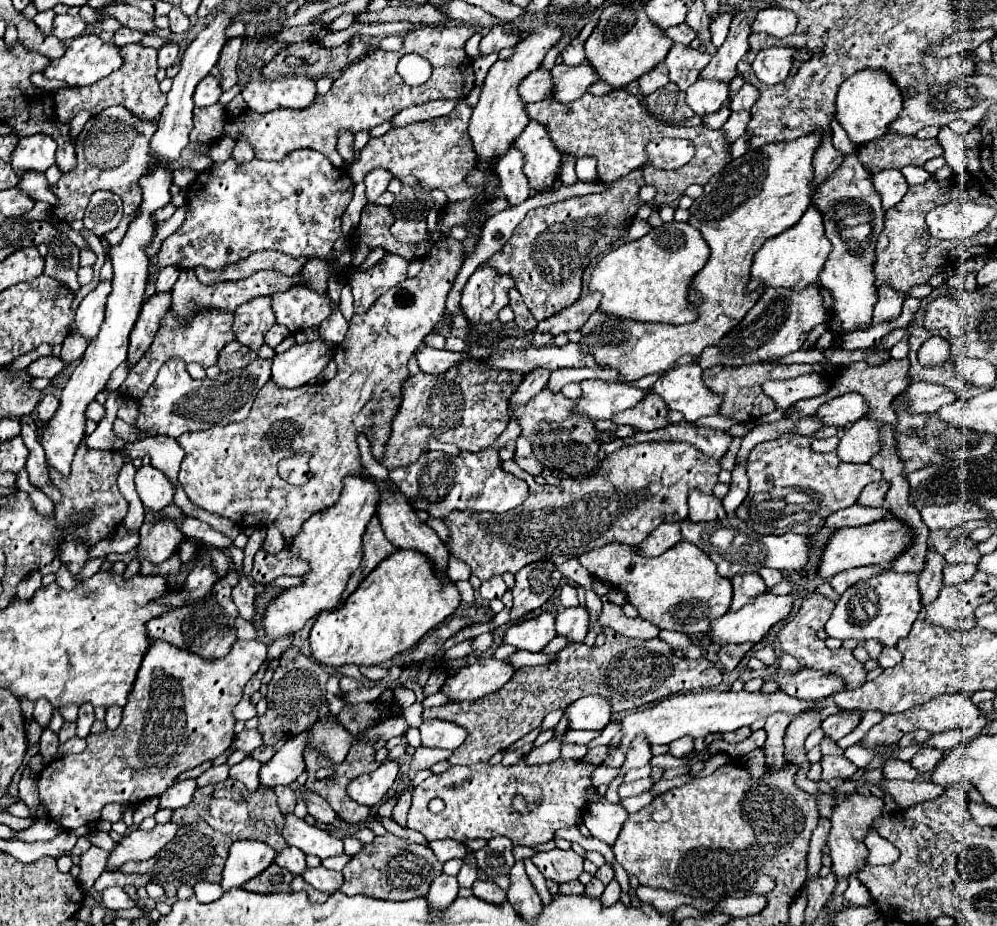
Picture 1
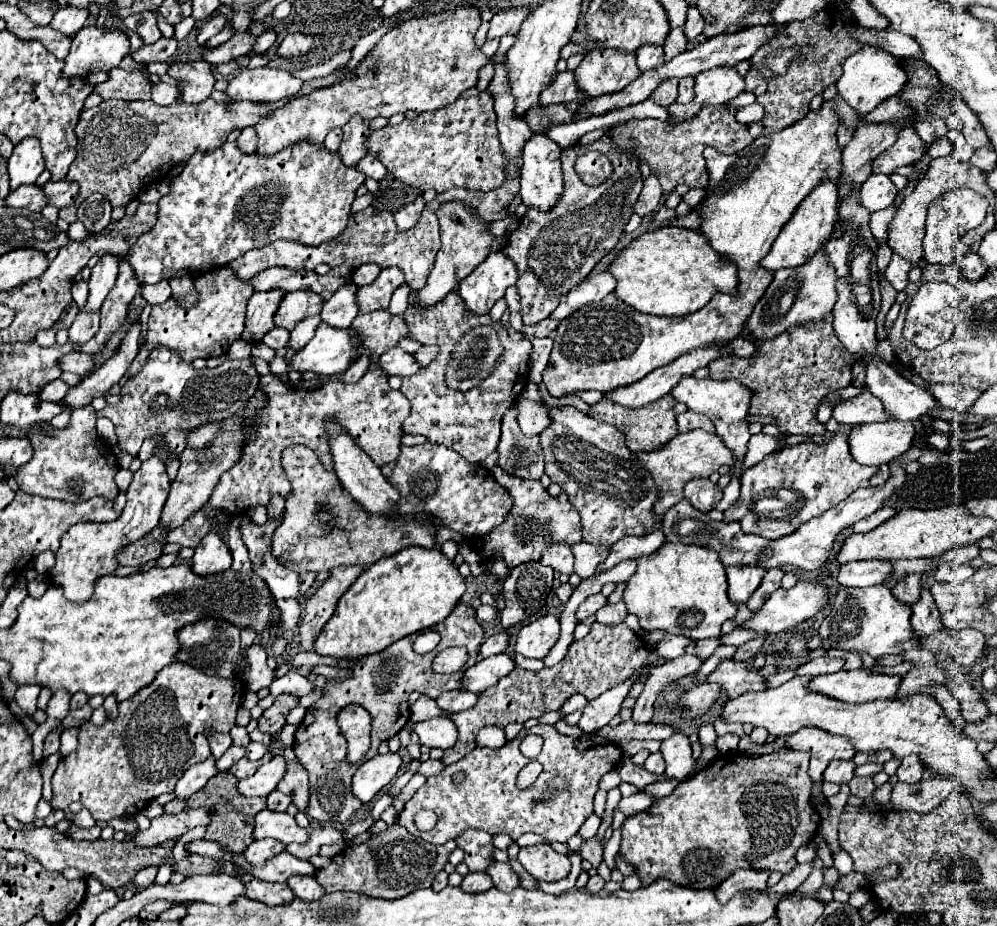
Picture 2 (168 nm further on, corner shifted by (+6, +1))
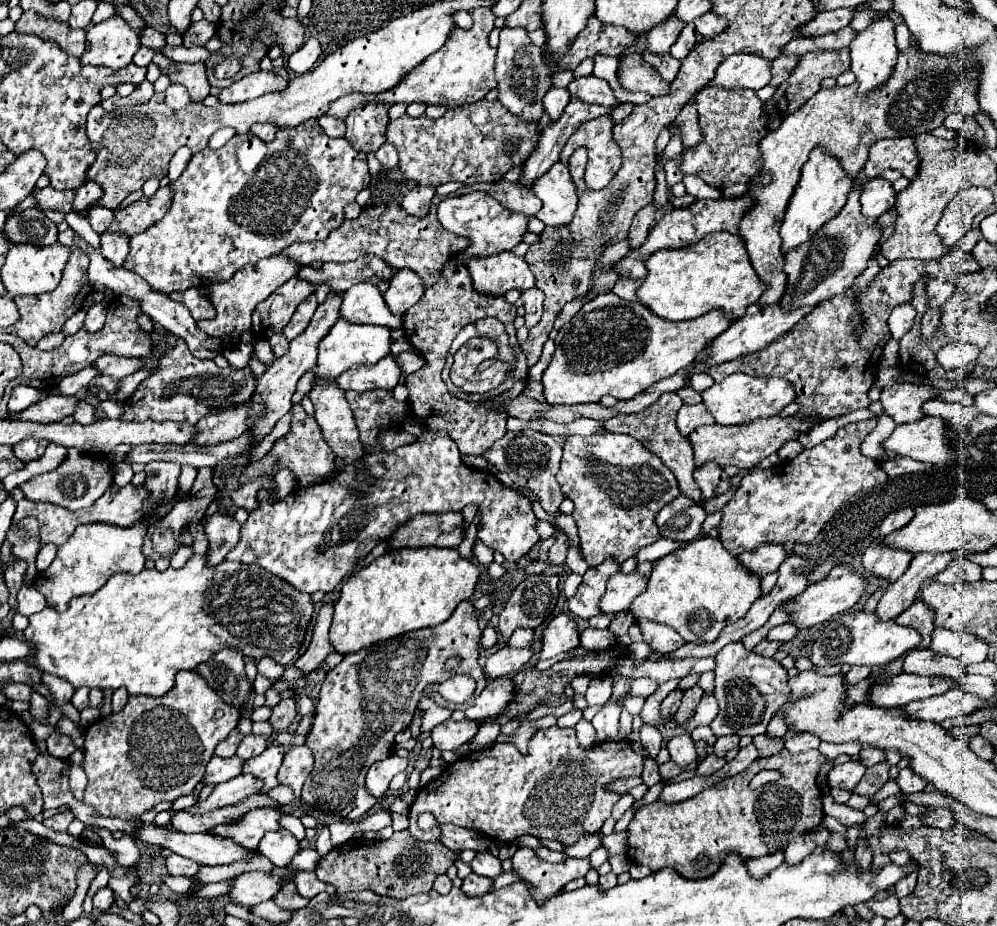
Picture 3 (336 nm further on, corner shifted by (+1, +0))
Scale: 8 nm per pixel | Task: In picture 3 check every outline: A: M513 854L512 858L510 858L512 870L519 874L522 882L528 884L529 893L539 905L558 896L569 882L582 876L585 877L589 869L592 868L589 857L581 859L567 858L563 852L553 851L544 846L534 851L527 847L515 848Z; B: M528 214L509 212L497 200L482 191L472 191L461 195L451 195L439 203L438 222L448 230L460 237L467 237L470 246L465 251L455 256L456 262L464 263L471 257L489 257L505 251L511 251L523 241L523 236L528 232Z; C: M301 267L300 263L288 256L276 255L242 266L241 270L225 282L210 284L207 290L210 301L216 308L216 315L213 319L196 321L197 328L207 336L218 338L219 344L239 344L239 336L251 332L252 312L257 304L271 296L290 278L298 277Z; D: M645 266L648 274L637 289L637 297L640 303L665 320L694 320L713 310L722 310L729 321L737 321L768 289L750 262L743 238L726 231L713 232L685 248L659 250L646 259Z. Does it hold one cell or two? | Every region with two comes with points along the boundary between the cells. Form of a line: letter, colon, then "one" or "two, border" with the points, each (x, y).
A: two, border (534, 851), (541, 859), (552, 863), (566, 859)
B: one
C: one
D: one

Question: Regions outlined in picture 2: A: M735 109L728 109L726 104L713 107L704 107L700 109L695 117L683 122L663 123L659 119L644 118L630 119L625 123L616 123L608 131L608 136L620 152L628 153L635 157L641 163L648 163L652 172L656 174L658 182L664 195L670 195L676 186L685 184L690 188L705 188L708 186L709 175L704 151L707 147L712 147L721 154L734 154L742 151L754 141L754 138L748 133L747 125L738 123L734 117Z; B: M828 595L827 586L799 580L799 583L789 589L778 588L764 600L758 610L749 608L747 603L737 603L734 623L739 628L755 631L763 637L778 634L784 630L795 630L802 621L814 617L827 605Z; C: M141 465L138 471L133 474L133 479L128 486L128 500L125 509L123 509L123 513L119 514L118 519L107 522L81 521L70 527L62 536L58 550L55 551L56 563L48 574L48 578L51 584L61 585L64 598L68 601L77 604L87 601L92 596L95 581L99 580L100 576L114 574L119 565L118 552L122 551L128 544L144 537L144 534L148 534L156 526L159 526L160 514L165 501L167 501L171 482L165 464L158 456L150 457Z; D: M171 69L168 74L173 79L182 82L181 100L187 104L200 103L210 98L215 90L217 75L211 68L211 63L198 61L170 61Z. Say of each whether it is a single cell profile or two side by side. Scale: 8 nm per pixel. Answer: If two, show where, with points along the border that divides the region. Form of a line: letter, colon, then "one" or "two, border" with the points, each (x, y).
A: one
B: one
C: one
D: one

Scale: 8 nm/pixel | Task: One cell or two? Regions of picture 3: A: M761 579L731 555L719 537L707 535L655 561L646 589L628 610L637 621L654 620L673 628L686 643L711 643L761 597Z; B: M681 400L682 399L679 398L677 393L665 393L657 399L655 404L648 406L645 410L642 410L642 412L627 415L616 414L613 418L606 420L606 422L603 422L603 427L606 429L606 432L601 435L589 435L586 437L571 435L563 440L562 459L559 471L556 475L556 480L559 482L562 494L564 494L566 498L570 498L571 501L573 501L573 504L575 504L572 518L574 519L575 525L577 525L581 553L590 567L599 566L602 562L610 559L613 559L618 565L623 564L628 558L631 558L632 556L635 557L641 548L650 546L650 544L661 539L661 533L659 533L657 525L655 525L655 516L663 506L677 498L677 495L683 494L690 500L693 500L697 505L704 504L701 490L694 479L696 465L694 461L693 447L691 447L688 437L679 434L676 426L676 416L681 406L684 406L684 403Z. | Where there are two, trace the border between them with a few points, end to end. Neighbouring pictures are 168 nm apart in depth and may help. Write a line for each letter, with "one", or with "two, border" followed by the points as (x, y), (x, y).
A: one
B: two, border (606, 431), (626, 433), (638, 439), (672, 472), (680, 493)

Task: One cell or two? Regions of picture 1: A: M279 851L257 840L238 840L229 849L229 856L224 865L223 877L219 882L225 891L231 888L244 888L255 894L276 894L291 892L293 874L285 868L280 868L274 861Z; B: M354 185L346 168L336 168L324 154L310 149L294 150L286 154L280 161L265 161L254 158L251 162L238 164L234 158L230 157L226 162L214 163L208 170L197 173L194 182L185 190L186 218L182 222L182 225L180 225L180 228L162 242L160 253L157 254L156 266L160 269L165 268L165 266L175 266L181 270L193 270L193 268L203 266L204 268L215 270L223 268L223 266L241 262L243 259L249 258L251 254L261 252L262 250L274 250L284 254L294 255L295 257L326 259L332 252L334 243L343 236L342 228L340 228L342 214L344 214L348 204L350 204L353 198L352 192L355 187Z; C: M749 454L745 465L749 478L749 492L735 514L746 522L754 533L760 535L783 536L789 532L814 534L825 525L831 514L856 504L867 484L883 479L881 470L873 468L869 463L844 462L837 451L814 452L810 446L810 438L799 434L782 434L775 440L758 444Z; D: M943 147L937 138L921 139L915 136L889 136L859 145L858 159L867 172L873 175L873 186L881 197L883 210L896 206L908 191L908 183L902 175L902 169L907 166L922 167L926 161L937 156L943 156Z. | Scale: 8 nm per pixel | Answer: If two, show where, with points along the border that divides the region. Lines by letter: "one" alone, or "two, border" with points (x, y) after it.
A: two, border (273, 864), (270, 864), (253, 878), (246, 881), (241, 887)
B: one
C: one
D: two, border (900, 170), (888, 168), (880, 170), (873, 175)

